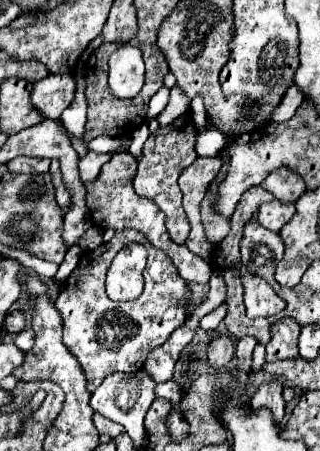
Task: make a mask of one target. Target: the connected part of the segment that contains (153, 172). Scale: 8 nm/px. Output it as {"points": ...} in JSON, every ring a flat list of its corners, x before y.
{"points":[[181,115,177,121,159,127,157,133,149,135,149,139,143,145,143,153,139,157,139,169,133,181,133,189,139,197,151,199,163,213,165,213,165,227,167,233,175,243,183,243,189,235,189,223,185,217,185,211,181,207,181,191,177,185,179,173,189,167,197,155,195,155,195,123,191,121,191,115]]}

